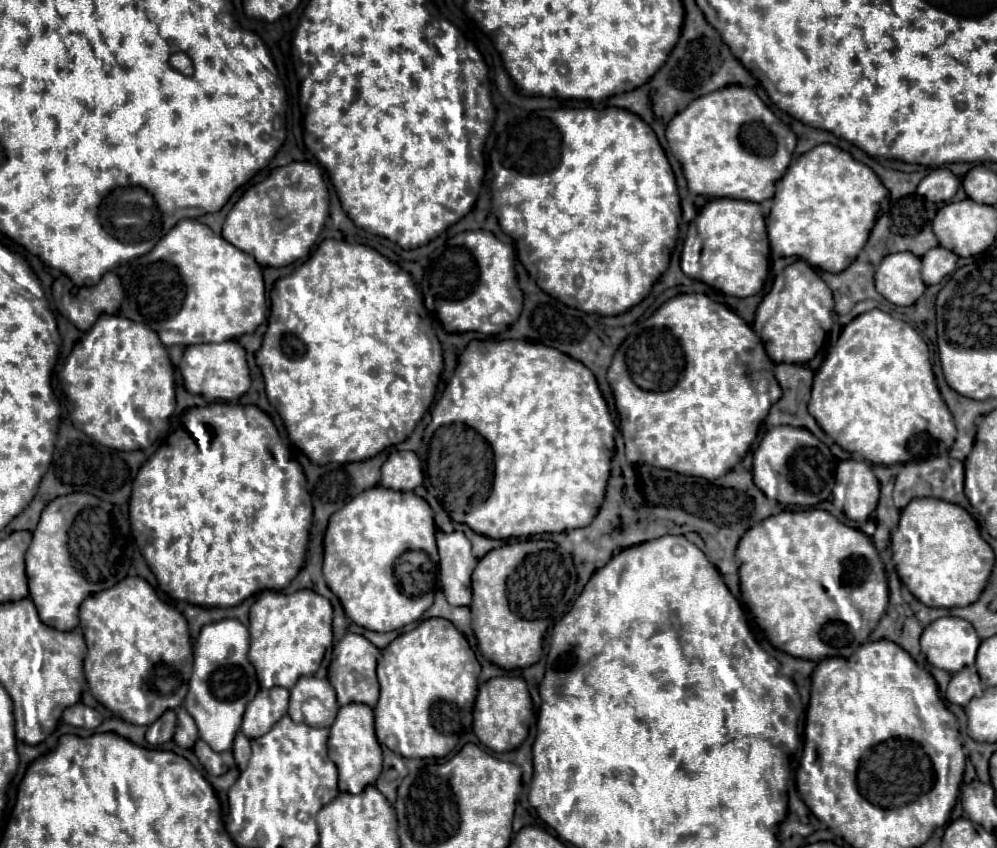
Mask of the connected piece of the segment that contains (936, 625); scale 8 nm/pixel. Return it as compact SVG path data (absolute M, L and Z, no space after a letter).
M941 617L925 627L921 635L921 651L927 661L947 673L973 665L979 643L973 625L959 617Z

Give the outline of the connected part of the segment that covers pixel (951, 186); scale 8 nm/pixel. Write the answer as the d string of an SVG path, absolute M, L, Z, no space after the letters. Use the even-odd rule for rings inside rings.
M945 167L931 171L917 187L917 193L925 199L931 199L933 203L951 201L951 197L959 189L959 179Z

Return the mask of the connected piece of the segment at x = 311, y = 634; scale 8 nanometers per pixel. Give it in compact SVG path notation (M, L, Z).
M303 589L291 595L263 591L249 613L249 661L255 665L261 687L271 689L279 685L291 689L299 677L313 675L325 651L333 645L332 619L333 607L329 599L315 591Z

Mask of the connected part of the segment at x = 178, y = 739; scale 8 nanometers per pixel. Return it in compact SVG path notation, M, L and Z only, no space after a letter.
M187 711L177 713L177 731L173 735L173 741L181 749L193 749L193 745L197 741L197 725L191 719L191 715L187 715Z

